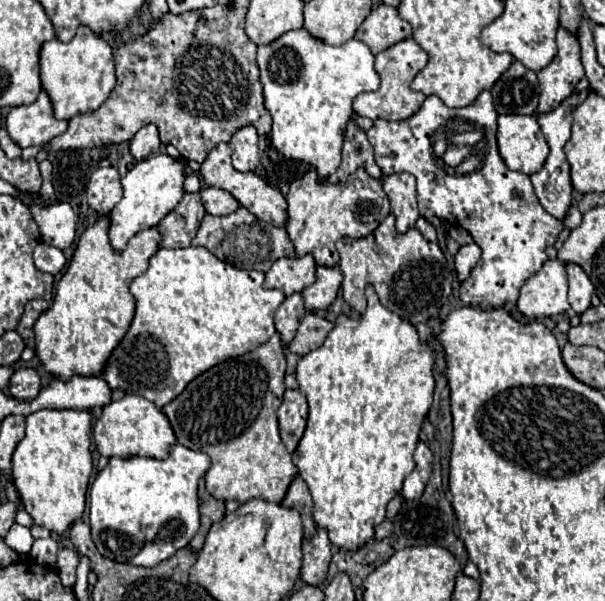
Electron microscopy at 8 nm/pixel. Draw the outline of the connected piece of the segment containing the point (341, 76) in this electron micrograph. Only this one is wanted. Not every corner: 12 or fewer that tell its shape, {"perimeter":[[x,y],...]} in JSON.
{"perimeter":[[304,28],[258,48],[270,144],[324,182],[370,48]]}

